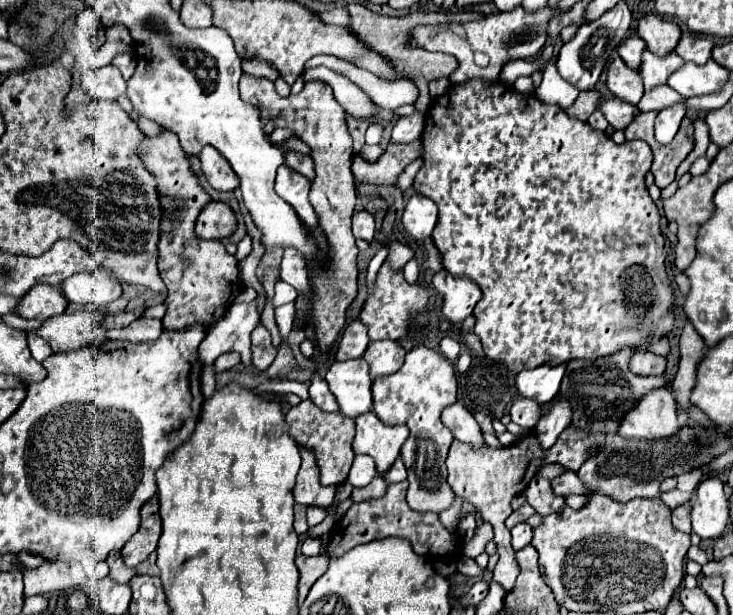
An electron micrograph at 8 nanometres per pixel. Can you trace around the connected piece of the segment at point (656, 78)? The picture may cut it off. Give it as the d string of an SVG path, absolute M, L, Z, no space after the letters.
M645 50L643 52L643 62L641 62L641 68L639 68L639 74L645 78L645 90L651 90L659 84L665 84L667 78L675 70L679 70L681 66L683 66L683 60L675 52L659 58L659 56L651 54L649 50Z

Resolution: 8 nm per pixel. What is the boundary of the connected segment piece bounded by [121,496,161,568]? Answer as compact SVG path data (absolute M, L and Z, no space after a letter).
M153 496L141 508L141 526L139 526L139 530L133 534L133 538L121 550L123 558L125 558L125 564L135 568L139 562L143 562L157 548L159 536L161 536L161 518L159 518L157 498Z

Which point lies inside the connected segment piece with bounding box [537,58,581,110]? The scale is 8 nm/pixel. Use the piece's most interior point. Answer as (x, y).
(554, 90)

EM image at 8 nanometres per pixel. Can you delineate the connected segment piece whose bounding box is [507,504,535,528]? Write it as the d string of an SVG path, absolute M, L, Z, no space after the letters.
M523 504L519 510L515 510L515 512L511 512L511 516L507 518L507 528L513 528L515 524L519 524L519 522L525 522L531 514L535 514L533 512L533 508L529 506L529 504Z

